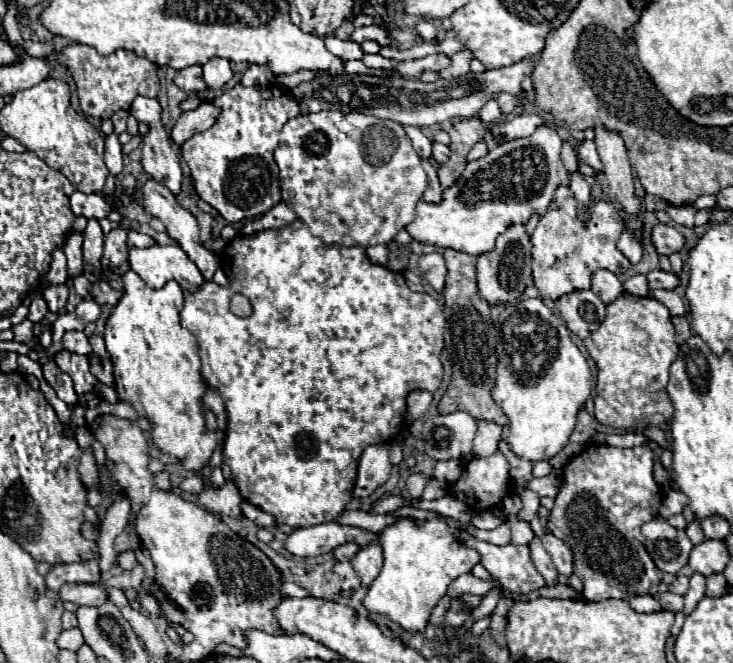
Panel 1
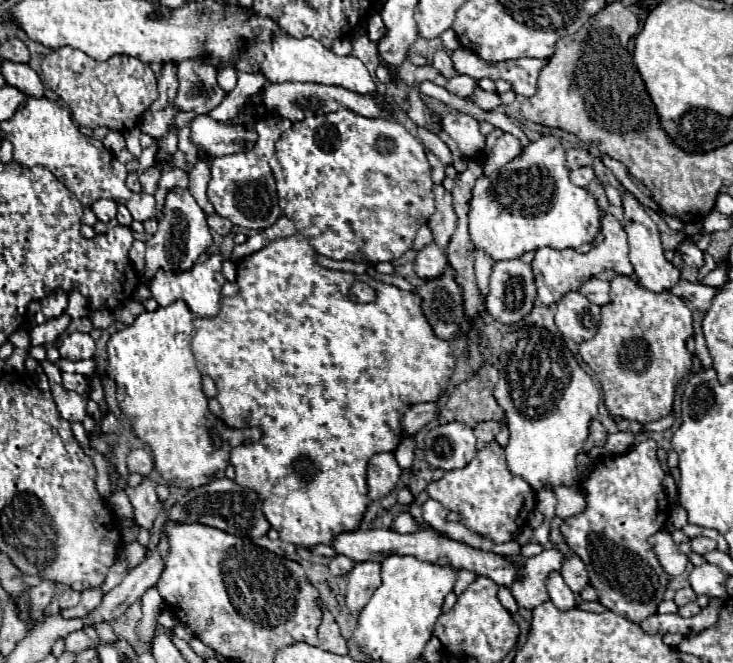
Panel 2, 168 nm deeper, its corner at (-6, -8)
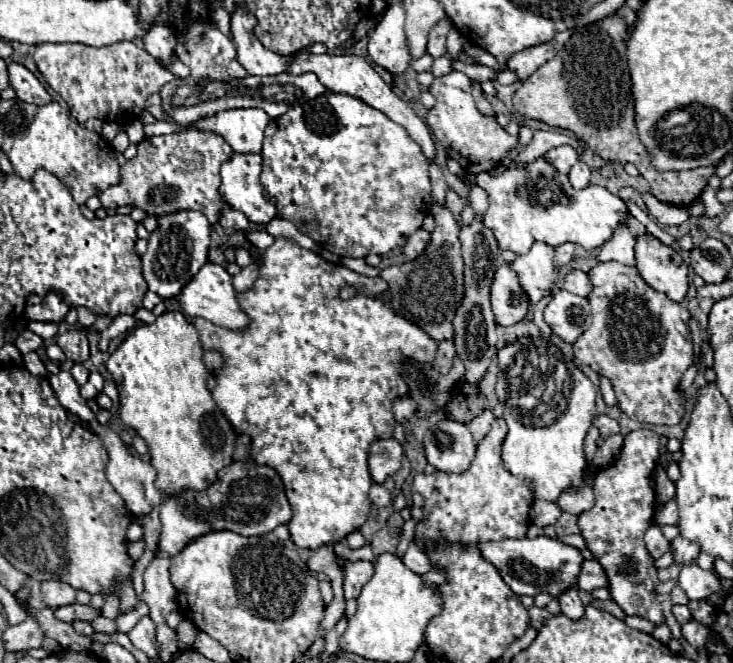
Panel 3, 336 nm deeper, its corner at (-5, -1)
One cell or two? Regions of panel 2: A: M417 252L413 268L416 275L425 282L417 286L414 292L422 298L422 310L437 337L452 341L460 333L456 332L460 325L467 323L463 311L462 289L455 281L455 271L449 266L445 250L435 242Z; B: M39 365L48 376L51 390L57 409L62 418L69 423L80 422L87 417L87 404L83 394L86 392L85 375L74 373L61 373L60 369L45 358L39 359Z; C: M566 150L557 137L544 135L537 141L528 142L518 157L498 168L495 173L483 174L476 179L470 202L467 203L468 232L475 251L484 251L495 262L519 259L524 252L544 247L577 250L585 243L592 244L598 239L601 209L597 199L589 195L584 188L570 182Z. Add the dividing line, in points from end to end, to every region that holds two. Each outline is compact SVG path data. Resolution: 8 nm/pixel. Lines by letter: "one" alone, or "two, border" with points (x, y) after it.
A: two, border (449, 266), (443, 274), (424, 280)
B: two, border (61, 373), (61, 384), (67, 390), (75, 391), (82, 395)
C: one

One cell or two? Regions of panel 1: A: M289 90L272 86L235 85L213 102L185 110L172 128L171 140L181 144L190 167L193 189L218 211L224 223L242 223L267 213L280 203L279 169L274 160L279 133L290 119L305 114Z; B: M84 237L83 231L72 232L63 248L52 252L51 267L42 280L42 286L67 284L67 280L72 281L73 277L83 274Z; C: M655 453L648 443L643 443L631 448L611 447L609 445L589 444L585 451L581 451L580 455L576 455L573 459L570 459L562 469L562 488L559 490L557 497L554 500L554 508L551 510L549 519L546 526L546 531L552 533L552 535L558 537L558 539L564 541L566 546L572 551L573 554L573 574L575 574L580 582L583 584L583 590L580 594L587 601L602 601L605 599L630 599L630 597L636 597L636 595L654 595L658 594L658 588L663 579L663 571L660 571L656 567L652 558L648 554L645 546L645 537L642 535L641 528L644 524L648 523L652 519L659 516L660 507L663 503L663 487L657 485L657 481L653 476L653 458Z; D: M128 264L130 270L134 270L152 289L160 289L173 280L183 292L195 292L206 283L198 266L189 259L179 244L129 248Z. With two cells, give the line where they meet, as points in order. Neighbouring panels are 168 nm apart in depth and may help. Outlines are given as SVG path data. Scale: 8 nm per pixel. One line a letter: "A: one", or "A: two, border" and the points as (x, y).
A: two, border (213, 102), (219, 108), (219, 114), (215, 121), (205, 130), (195, 132), (181, 144)
B: two, border (63, 248), (66, 264), (69, 279)
C: one
D: one

